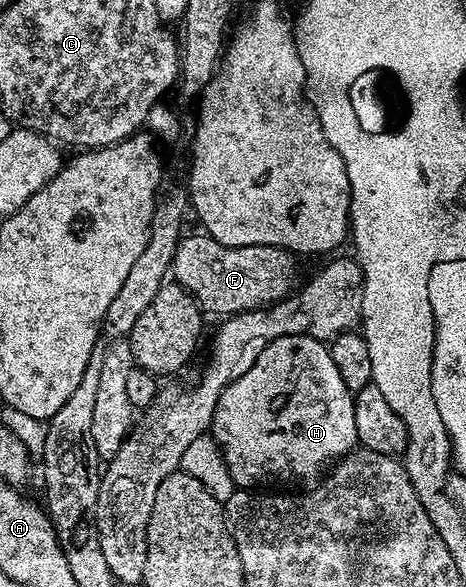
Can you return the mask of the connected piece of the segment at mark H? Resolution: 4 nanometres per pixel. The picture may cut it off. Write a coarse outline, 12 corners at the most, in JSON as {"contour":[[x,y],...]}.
{"contour":[[283,337],[222,390],[242,489],[317,480],[359,446],[321,339]]}

